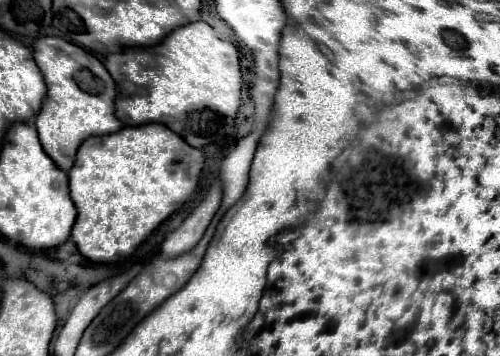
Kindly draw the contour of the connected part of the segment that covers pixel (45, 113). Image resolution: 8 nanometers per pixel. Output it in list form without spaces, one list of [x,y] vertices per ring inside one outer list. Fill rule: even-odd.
[[[39,37],[33,43],[33,51],[47,83],[47,95],[35,121],[39,139],[45,153],[59,165],[59,169],[69,171],[81,141],[91,135],[105,135],[121,129],[121,123],[113,115],[115,83],[105,65],[93,53],[61,37]],[[75,79],[85,79],[85,89],[81,89]]]

